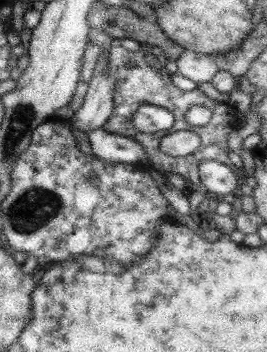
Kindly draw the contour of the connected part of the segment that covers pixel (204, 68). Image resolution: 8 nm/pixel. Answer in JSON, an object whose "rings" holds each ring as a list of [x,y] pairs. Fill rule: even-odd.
{"rings":[[[182,50],[175,60],[178,73],[194,83],[210,82],[218,69],[212,58],[190,50]]]}

